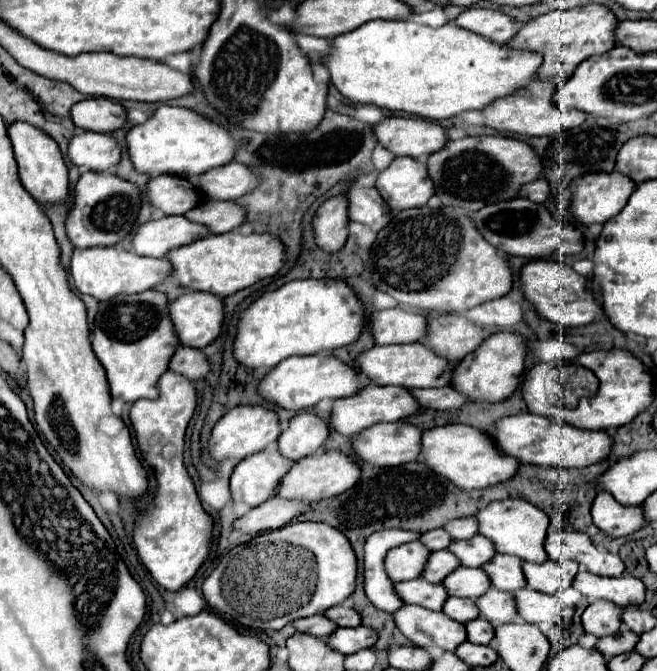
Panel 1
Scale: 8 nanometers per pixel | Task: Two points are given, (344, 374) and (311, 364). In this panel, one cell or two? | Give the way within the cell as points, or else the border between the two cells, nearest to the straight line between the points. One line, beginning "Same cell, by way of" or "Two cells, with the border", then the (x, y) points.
Same cell, by way of (325, 380)

